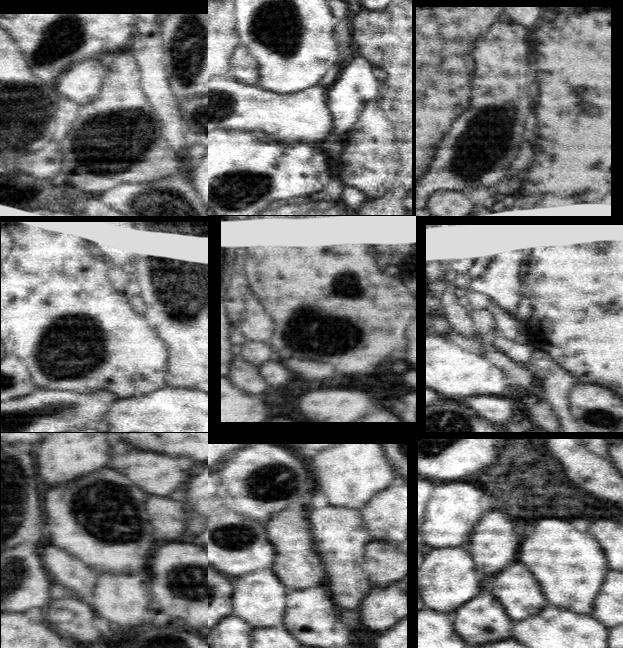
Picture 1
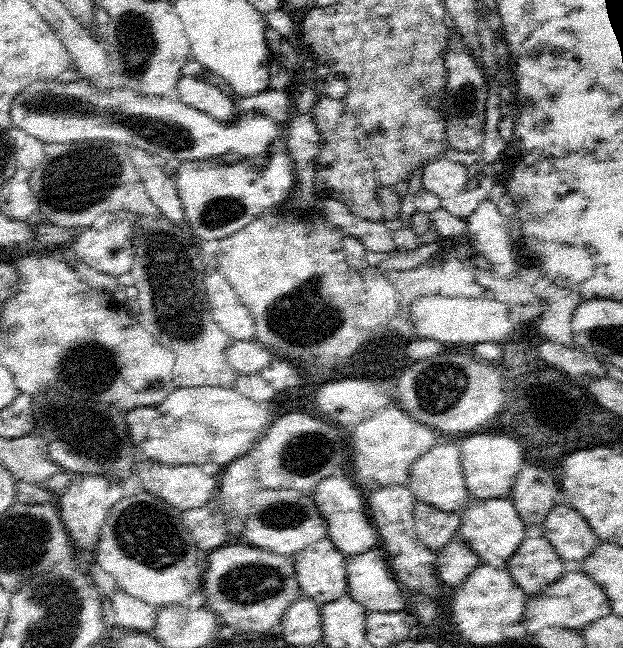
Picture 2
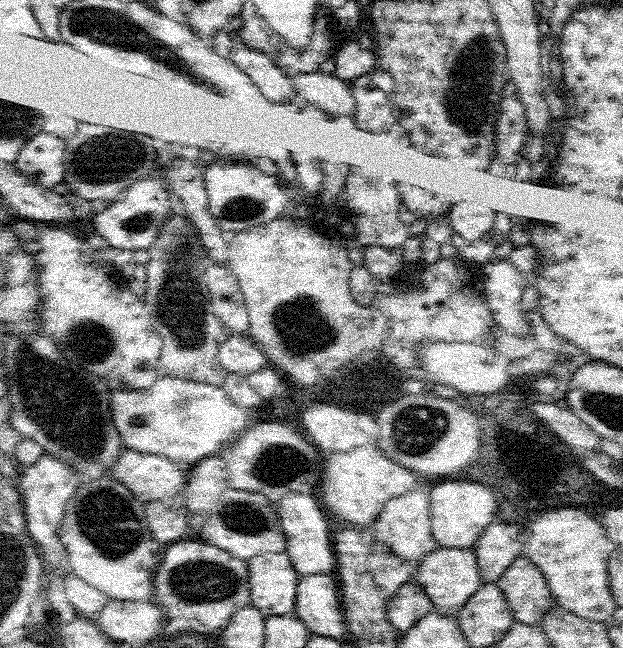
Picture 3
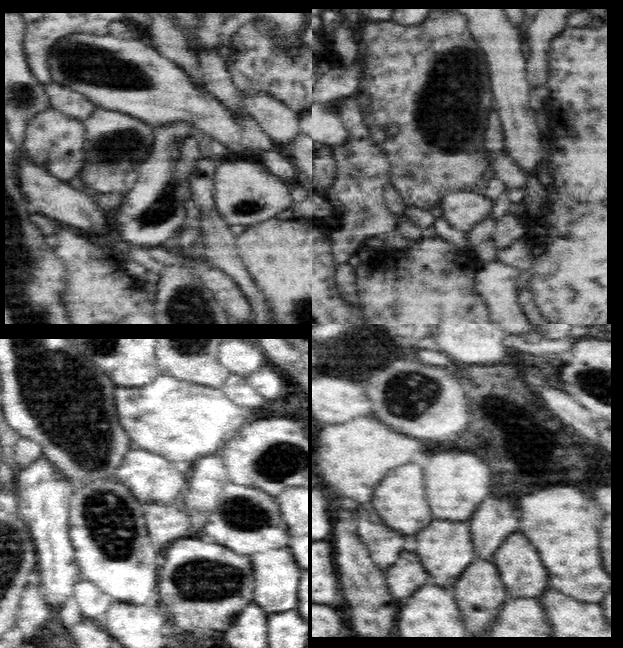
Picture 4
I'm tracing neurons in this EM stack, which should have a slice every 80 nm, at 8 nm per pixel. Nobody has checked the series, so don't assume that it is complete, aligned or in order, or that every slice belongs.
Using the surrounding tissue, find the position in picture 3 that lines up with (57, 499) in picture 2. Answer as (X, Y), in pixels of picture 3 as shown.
(23, 468)

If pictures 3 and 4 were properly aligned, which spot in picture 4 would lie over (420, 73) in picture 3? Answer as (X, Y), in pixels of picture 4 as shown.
(401, 93)

